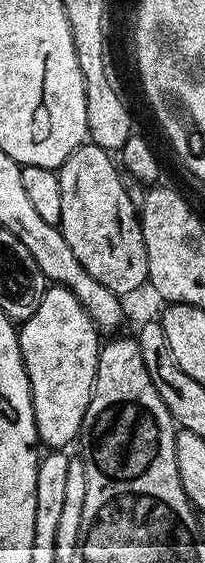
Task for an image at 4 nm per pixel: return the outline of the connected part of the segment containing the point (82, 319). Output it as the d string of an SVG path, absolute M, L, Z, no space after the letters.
M50 284L43 295L43 303L31 319L20 322L16 345L21 348L25 370L33 392L33 410L37 424L37 436L42 446L53 451L61 451L78 440L83 423L83 415L93 394L93 384L97 378L97 360L103 344L97 325L87 315L83 303L65 285Z

